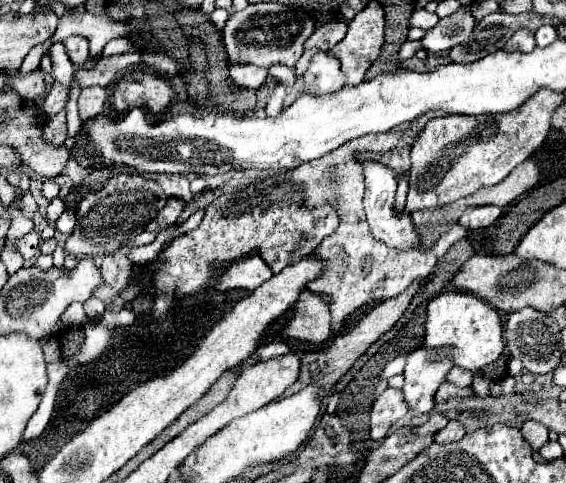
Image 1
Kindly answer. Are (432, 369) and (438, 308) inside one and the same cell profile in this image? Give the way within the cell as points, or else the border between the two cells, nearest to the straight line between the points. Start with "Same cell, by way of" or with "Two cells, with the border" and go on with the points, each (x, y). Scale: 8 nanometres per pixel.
Two cells, with the border (438, 354), (440, 354), (441, 351), (451, 351), (451, 359), (453, 359), (454, 366)

